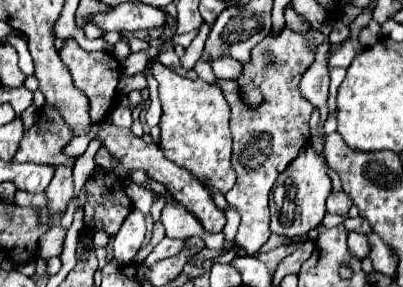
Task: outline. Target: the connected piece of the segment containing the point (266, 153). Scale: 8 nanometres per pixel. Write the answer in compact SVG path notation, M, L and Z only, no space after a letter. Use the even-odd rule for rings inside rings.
M287 27L277 35L269 33L261 43L257 43L257 47L253 47L251 59L241 63L241 73L235 79L217 79L217 85L221 85L231 107L231 165L237 173L237 183L225 199L241 215L235 243L243 247L247 255L251 255L251 247L263 247L267 243L271 235L267 207L269 191L277 175L285 171L311 137L309 117L313 105L299 91L299 81L315 59L315 51L307 39L309 37Z

